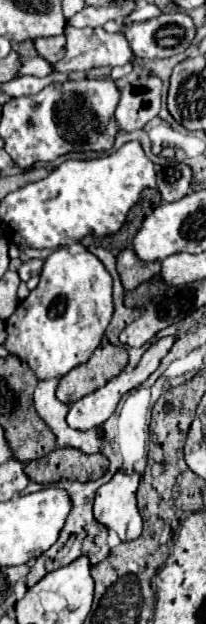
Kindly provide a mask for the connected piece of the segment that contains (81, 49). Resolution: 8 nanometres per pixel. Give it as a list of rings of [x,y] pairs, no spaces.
[[[71,28],[65,30],[67,36],[67,54],[63,60],[51,64],[53,72],[75,72],[75,70],[91,70],[97,66],[123,66],[133,62],[133,52],[123,38],[123,34],[107,34],[103,28]]]

